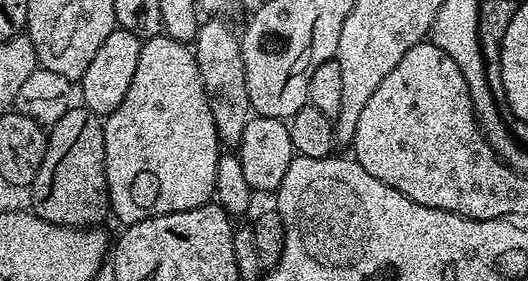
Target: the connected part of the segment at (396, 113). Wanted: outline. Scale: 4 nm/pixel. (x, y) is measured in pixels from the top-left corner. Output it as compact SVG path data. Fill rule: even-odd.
M415 41L376 93L364 105L356 125L352 150L357 166L372 173L376 181L384 181L404 197L432 209L463 215L465 219L494 219L494 163L499 160L491 140L480 133L474 116L468 81L460 73L460 65L433 41Z

